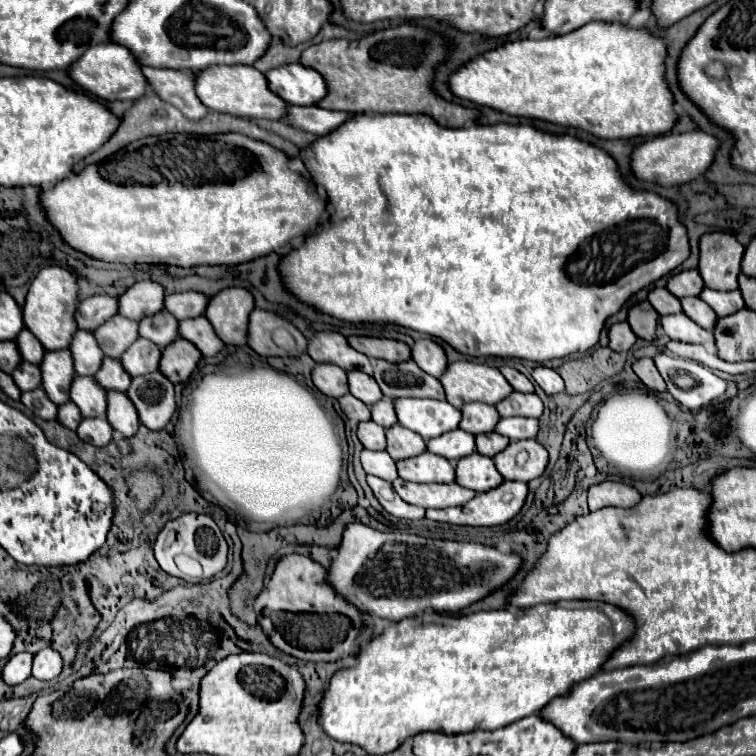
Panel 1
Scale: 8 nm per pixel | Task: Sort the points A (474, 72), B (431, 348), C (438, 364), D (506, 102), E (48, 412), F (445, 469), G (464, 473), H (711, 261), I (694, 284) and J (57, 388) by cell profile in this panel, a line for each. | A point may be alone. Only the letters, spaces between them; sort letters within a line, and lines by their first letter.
A D
B C
E
F
G
H
I
J

